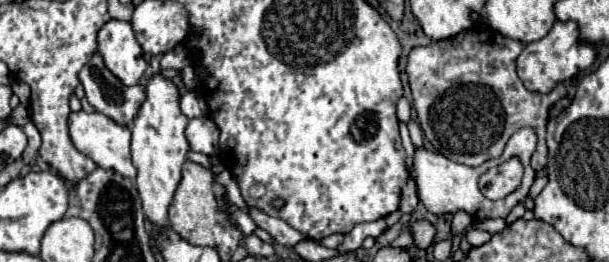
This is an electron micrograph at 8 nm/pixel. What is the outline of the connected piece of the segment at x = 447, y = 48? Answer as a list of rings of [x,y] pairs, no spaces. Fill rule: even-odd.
[[[470,27],[468,31],[442,41],[432,41],[426,47],[414,47],[408,53],[406,75],[414,97],[414,109],[420,127],[432,147],[444,157],[462,165],[482,165],[488,159],[500,157],[506,141],[520,127],[532,127],[538,135],[536,171],[542,171],[548,161],[546,123],[550,107],[566,97],[564,85],[556,85],[550,93],[530,93],[516,75],[516,57],[524,43],[508,39],[490,27]],[[466,59],[478,59],[482,73],[478,79],[446,79],[444,67]]]

